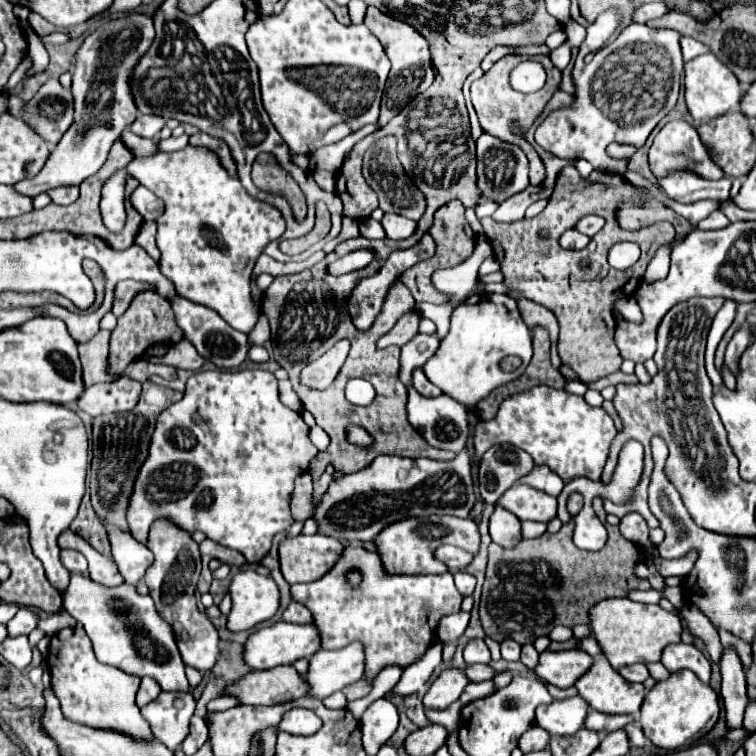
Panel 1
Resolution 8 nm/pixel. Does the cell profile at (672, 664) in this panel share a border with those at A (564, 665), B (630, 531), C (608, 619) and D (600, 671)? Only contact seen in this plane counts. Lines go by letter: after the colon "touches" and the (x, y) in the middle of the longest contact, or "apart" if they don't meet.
A: apart
B: apart
C: touches (667, 647)
D: apart

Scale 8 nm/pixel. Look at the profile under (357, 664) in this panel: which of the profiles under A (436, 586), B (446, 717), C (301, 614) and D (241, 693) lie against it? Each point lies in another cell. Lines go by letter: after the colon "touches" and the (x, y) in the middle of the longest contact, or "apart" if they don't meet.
A: touches (349, 644)
B: apart
C: apart
D: touches (308, 684)

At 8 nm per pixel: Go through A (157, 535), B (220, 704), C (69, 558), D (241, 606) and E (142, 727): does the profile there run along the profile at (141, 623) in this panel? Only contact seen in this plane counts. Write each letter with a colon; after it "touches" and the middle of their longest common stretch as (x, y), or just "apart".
A: touches (170, 626)
B: apart
C: touches (76, 572)
D: apart
E: touches (103, 662)

